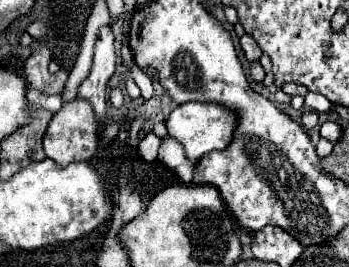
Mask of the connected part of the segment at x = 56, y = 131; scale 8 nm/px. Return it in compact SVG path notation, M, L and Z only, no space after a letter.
M81 98L65 104L49 122L49 128L43 136L43 148L47 158L57 162L61 168L69 166L71 162L87 162L97 150L97 124L91 104Z

